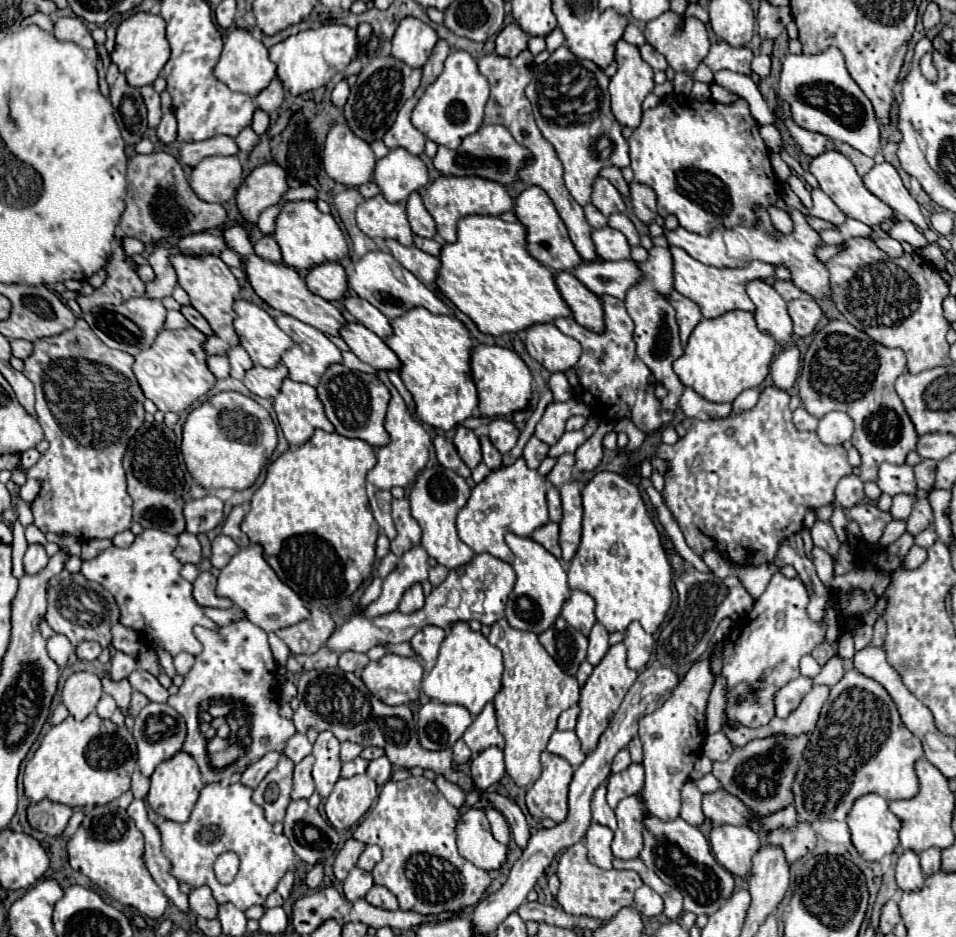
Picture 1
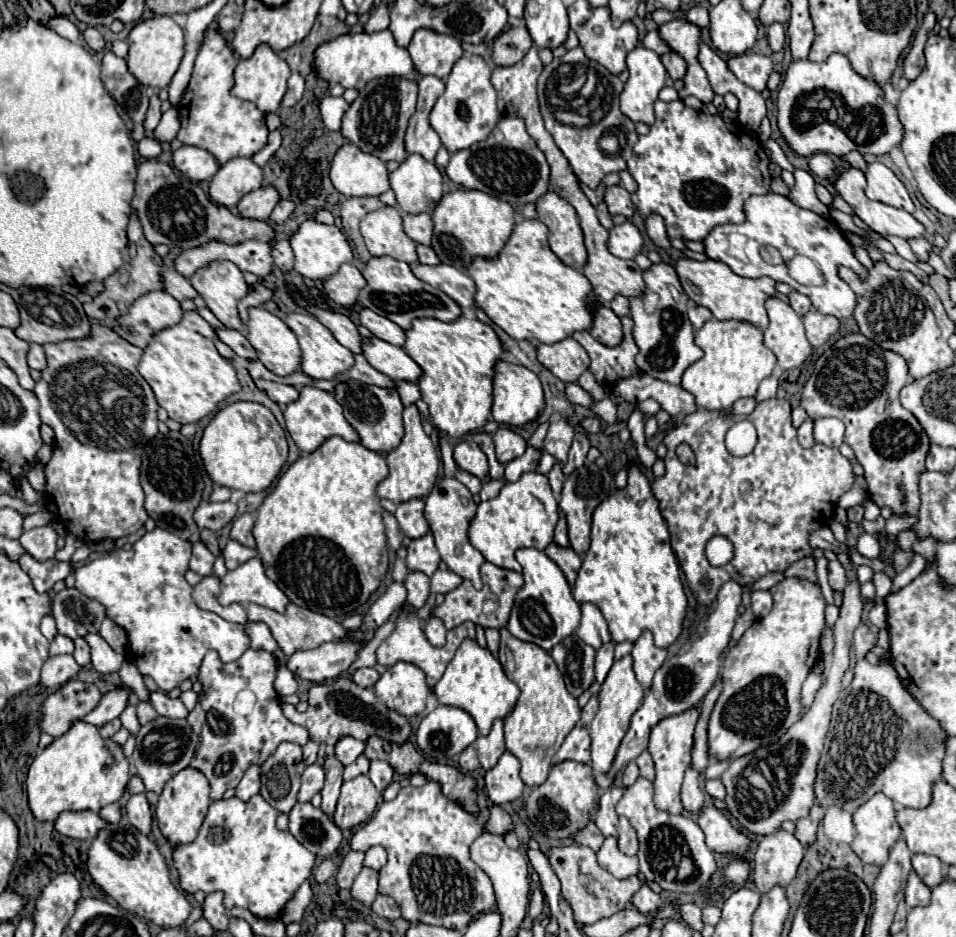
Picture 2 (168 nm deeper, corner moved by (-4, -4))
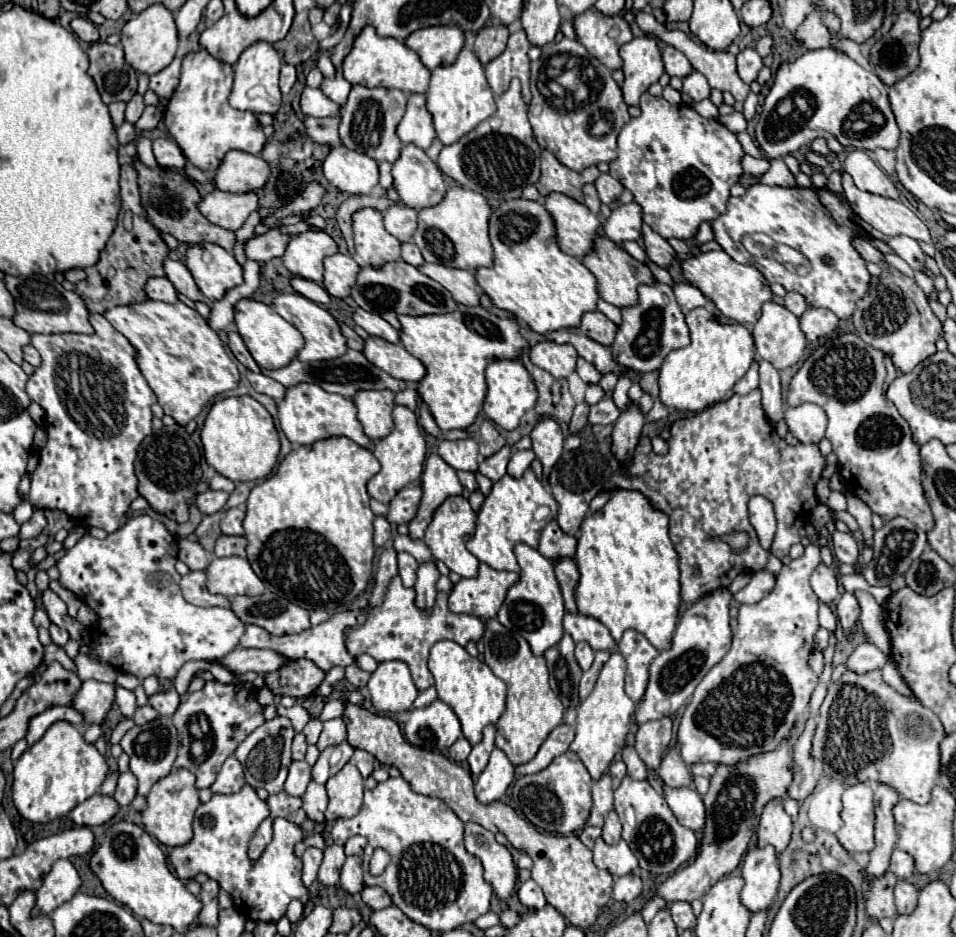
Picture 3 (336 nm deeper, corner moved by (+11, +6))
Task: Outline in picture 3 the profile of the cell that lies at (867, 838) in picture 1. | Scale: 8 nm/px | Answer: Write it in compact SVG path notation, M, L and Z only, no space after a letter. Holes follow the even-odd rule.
M859 782L849 786L843 792L843 826L837 832L841 846L847 852L871 852L875 848L873 824L875 824L875 808L873 808L873 790Z

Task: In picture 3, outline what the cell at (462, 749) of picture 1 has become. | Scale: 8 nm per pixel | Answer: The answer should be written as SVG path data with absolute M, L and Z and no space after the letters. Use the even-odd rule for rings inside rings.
M459 738L459 740L449 748L451 760L455 760L455 762L459 762L459 764L467 760L469 752L471 752L471 744L469 744L465 738Z

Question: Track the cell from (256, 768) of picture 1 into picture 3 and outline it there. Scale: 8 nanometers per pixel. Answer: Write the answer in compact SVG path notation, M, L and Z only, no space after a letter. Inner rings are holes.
M235 756L227 758L223 762L223 768L217 774L217 780L211 784L211 792L213 794L233 794L239 792L245 784L245 776L243 776L243 768L239 764L239 760Z

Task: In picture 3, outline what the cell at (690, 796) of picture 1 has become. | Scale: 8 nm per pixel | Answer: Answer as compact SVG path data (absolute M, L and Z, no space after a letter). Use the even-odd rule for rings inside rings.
M669 748L657 770L661 780L671 788L691 786L691 768L681 760L681 754L675 748Z

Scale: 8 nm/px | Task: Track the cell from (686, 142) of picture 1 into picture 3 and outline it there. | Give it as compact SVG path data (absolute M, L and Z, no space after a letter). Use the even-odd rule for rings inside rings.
M645 92L639 108L641 114L619 132L619 156L609 164L609 174L633 192L653 232L665 240L691 240L701 222L711 222L725 212L729 188L743 176L743 148L721 122L699 116L687 104L669 104Z

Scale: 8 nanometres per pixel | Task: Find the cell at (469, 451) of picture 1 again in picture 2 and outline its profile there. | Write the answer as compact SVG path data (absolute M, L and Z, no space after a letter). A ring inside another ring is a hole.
M462 440L456 448L454 448L454 460L458 464L458 468L484 478L488 474L488 462L486 462L486 454L480 450L480 446L472 440Z

